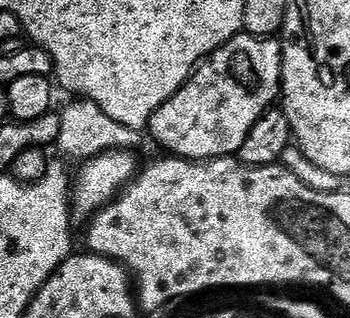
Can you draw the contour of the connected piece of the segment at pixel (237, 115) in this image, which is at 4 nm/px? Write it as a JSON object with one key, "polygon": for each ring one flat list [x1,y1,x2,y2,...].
{"polygon":[[243,31,231,37,221,49,215,49,196,66,188,82,179,89,148,121,147,132,161,145,161,150,188,161,210,161,214,157,230,157,239,154,246,135,262,119,262,115,277,104,282,93,280,76,284,55,279,40,271,37,251,37]]}

